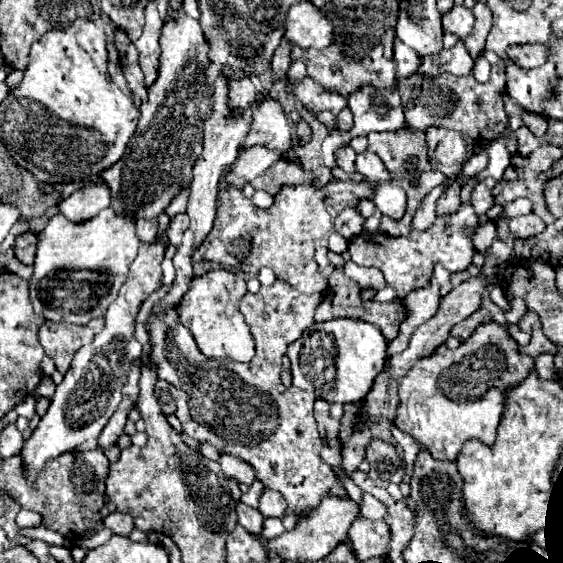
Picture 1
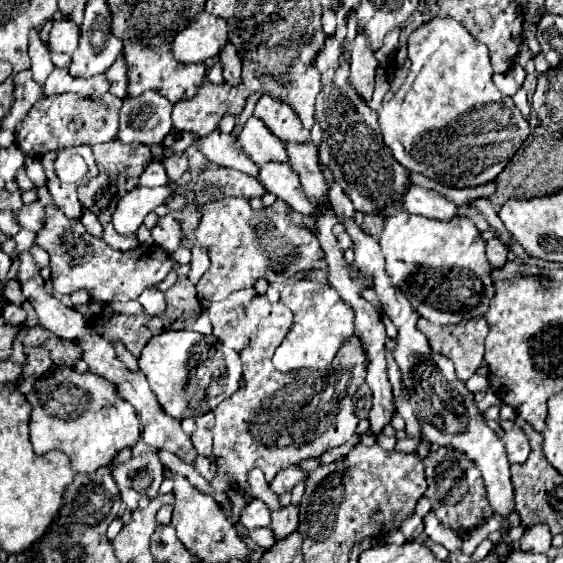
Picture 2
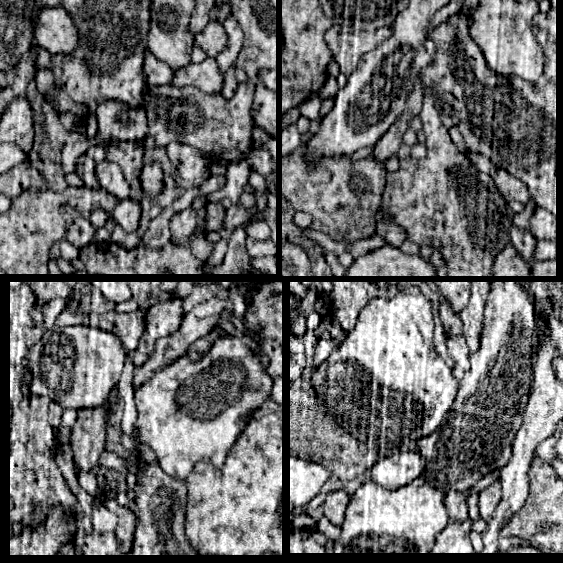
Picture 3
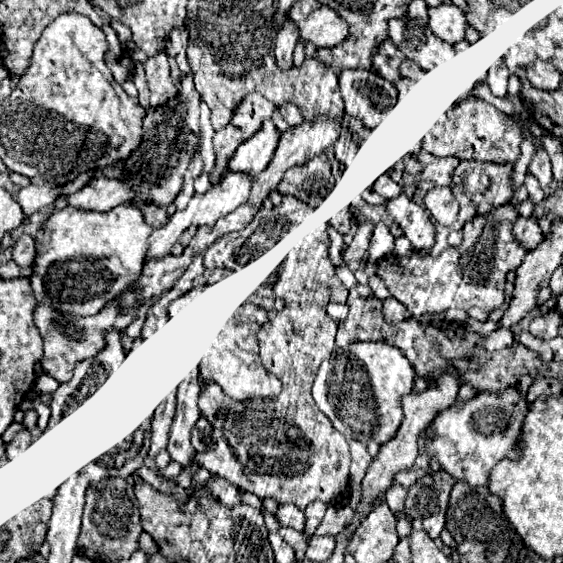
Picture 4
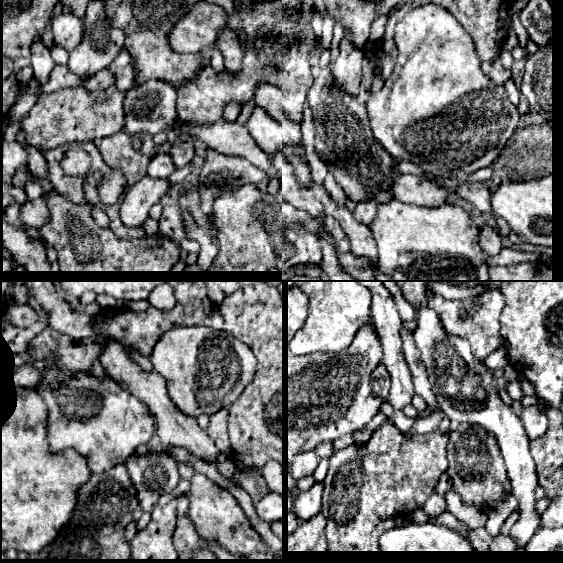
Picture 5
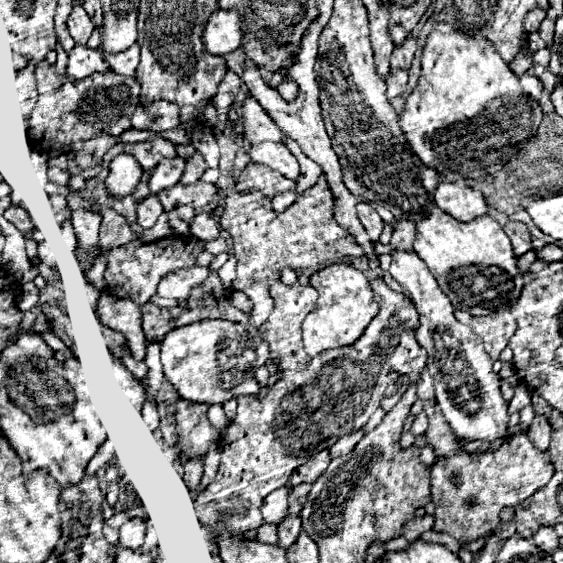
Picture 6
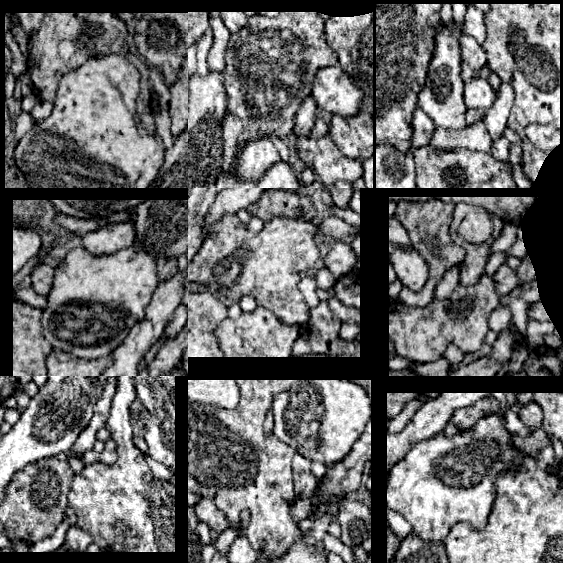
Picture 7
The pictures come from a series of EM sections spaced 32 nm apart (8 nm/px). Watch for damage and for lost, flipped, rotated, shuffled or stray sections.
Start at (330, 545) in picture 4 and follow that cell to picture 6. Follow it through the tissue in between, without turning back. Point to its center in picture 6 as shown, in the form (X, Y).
(275, 507)

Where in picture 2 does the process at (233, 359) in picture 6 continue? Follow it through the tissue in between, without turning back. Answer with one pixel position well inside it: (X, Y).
(190, 374)

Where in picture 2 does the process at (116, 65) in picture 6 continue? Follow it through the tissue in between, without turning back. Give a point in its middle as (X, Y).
(117, 75)

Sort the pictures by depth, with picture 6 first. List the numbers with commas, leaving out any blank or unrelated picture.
6, 3, 1, 7, 2, 5, 4

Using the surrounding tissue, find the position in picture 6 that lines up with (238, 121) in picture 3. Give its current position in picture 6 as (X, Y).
(47, 108)

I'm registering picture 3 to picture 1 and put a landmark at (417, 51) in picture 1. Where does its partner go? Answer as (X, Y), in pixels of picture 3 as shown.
(166, 65)

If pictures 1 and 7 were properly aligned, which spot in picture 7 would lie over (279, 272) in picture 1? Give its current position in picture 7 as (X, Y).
(262, 301)

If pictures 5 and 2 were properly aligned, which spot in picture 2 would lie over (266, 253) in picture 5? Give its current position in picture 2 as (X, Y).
(257, 266)

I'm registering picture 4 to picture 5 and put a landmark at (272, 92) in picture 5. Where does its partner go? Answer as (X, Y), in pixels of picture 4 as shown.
(251, 100)

